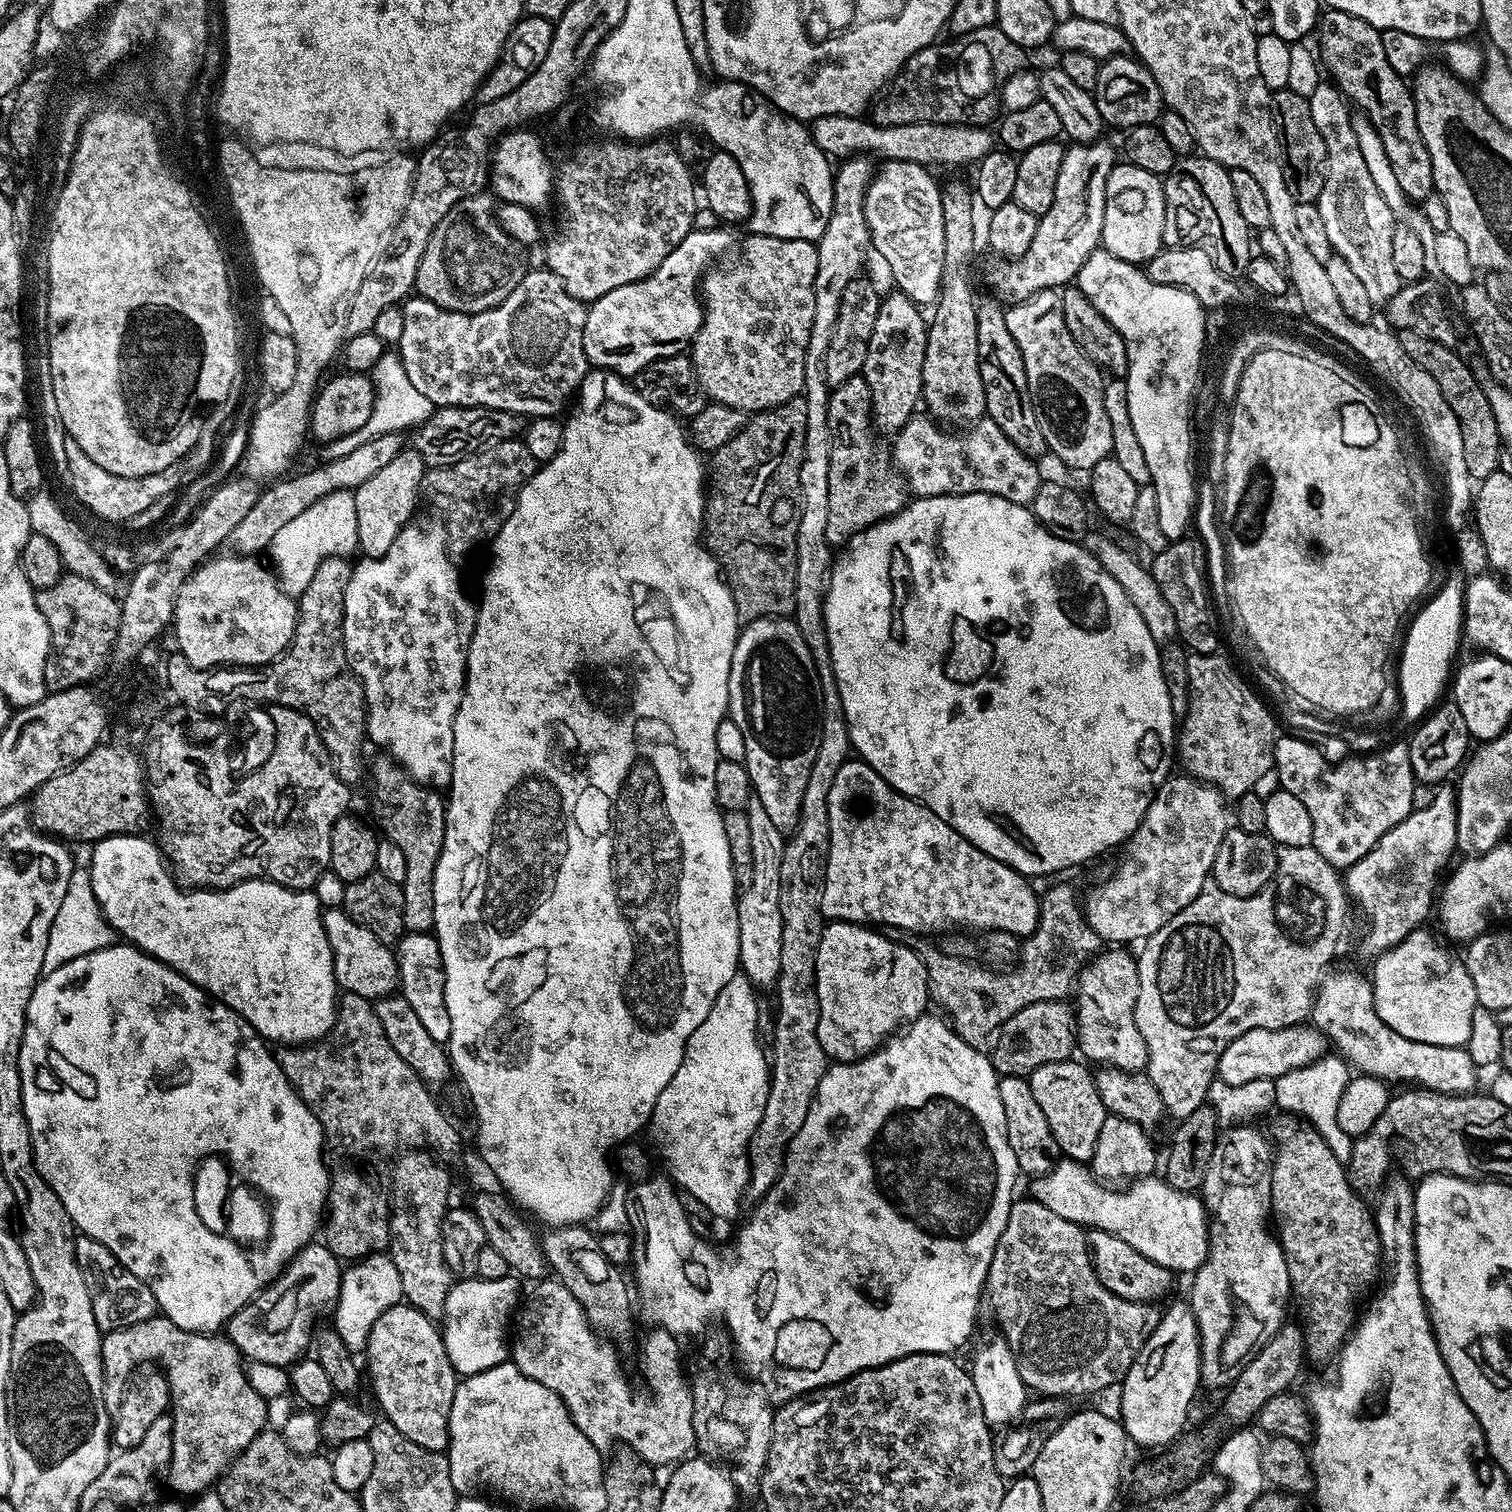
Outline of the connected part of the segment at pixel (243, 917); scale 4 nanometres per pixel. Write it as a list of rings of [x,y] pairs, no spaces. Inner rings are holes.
[[[125,834],[122,836],[108,836],[105,840],[95,841],[91,845],[92,861],[86,864],[88,877],[92,883],[92,893],[96,899],[95,907],[103,912],[108,920],[113,933],[120,932],[127,943],[137,947],[148,956],[153,956],[156,960],[161,960],[163,964],[170,965],[178,974],[185,976],[191,984],[196,984],[208,993],[209,996],[221,1000],[227,1008],[232,1008],[238,1013],[259,1036],[263,1036],[265,1041],[276,1046],[303,1046],[315,1041],[322,1040],[324,1035],[336,1025],[336,1013],[338,1011],[338,985],[334,966],[332,965],[332,951],[330,942],[326,938],[324,929],[324,917],[320,900],[312,890],[297,890],[294,888],[283,888],[280,884],[275,884],[273,880],[243,880],[241,884],[236,884],[232,888],[221,888],[219,890],[185,890],[174,879],[169,865],[162,862],[162,853],[155,843],[143,840],[140,834]],[[134,890],[152,890],[152,918],[144,918],[144,912],[132,912],[132,894]]]

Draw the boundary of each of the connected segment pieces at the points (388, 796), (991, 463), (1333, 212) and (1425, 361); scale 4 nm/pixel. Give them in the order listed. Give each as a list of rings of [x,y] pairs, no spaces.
[[[383,758],[384,760],[376,760],[370,764],[370,776],[372,772],[372,816],[376,820],[380,820],[379,831],[383,833],[387,840],[394,842],[394,846],[398,846],[398,850],[402,850],[402,854],[406,854],[406,878],[403,882],[404,889],[404,905],[402,906],[402,922],[404,923],[405,932],[432,932],[436,927],[434,922],[434,870],[438,866],[438,858],[442,850],[442,842],[444,841],[444,814],[446,811],[446,800],[437,789],[427,785],[419,784],[418,781],[412,779],[395,760],[391,758]]]
[[[913,415],[911,420],[904,423],[904,427],[895,433],[896,445],[892,448],[892,460],[897,472],[904,478],[905,485],[913,497],[922,496],[961,496],[962,494],[990,494],[1001,496],[1015,504],[1031,505],[1034,494],[1038,494],[1038,486],[1042,482],[1040,468],[1031,456],[1023,456],[998,430],[995,422],[981,418],[971,425],[969,432],[943,432],[941,425],[927,415]]]
[[[1321,82],[1318,90],[1308,97],[1310,114],[1322,142],[1326,142],[1328,165],[1324,171],[1324,185],[1318,201],[1322,222],[1330,238],[1333,253],[1346,258],[1350,270],[1362,282],[1362,287],[1370,293],[1370,302],[1374,306],[1387,305],[1388,300],[1398,294],[1402,286],[1398,274],[1394,271],[1393,243],[1398,221],[1392,215],[1390,206],[1386,206],[1378,186],[1370,178],[1370,170],[1358,150],[1358,140],[1354,138],[1353,115],[1346,97],[1335,83]]]
[[[1400,332],[1399,337],[1402,350],[1406,350],[1406,354],[1414,358],[1414,362],[1418,362],[1418,366],[1422,366],[1422,370],[1426,370],[1430,378],[1434,378],[1434,382],[1438,382],[1442,398],[1446,398],[1450,410],[1454,410],[1454,418],[1458,418],[1458,426],[1462,426],[1462,450],[1466,454],[1466,470],[1473,481],[1485,480],[1492,472],[1497,471],[1502,451],[1498,426],[1495,424],[1493,411],[1490,410],[1485,389],[1476,381],[1475,374],[1464,365],[1463,358],[1453,351],[1453,347],[1413,332]]]

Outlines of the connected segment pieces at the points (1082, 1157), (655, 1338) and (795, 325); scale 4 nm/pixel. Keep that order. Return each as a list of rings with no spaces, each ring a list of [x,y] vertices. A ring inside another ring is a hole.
[[[1069,1058],[1062,1062],[1038,1066],[1038,1070],[1034,1070],[1027,1080],[1032,1087],[1035,1101],[1046,1116],[1049,1130],[1053,1132],[1053,1138],[1061,1153],[1067,1159],[1088,1162],[1096,1153],[1098,1133],[1102,1131],[1106,1113],[1102,1098],[1096,1089],[1093,1073],[1088,1073],[1083,1068],[1083,1063],[1075,1064],[1074,1061],[1075,1059]]]
[[[545,1278],[535,1285],[536,1288],[519,1305],[518,1315],[514,1320],[514,1335],[510,1340],[510,1360],[526,1378],[542,1382],[546,1390],[554,1390],[566,1406],[574,1426],[586,1434],[597,1451],[607,1453],[612,1440],[631,1450],[648,1464],[675,1465],[693,1451],[694,1422],[692,1421],[692,1390],[690,1380],[684,1377],[684,1368],[680,1365],[680,1348],[676,1345],[677,1337],[665,1328],[656,1328],[644,1340],[644,1376],[648,1379],[648,1388],[652,1397],[636,1396],[630,1381],[624,1377],[624,1368],[620,1365],[620,1356],[611,1343],[605,1342],[588,1325],[582,1306],[555,1278]]]
[[[748,234],[740,248],[740,257],[729,268],[716,268],[705,271],[698,289],[698,295],[704,309],[704,320],[698,334],[690,345],[692,369],[696,371],[697,385],[704,391],[709,401],[726,406],[734,406],[749,414],[764,411],[765,408],[777,408],[788,400],[801,395],[804,391],[804,367],[806,366],[806,346],[810,342],[810,326],[814,326],[814,278],[818,274],[818,250],[811,240],[787,240],[773,236]]]

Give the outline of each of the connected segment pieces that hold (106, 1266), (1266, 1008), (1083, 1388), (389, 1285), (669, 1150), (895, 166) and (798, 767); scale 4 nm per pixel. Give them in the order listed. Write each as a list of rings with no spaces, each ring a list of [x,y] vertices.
[[[80,1234],[75,1237],[74,1243],[76,1261],[82,1270],[84,1281],[88,1284],[88,1293],[94,1306],[94,1322],[99,1326],[101,1333],[134,1326],[157,1315],[154,1294],[150,1294],[146,1285],[137,1276],[130,1274],[130,1270],[122,1267],[118,1258],[114,1258],[114,1254],[110,1254],[110,1250],[102,1246],[102,1242]]]
[[[1290,846],[1289,848],[1281,847],[1276,853],[1276,875],[1272,881],[1265,886],[1261,892],[1253,896],[1235,896],[1226,894],[1220,888],[1215,886],[1205,887],[1204,891],[1186,906],[1162,930],[1158,930],[1154,935],[1149,936],[1143,941],[1141,952],[1138,952],[1136,965],[1138,966],[1138,998],[1136,999],[1136,1021],[1138,1030],[1142,1030],[1142,1038],[1146,1042],[1148,1051],[1148,1066],[1146,1074],[1154,1082],[1158,1094],[1162,1094],[1164,1111],[1169,1117],[1173,1116],[1173,1121],[1179,1122],[1184,1120],[1194,1110],[1205,1107],[1208,1096],[1208,1087],[1211,1086],[1212,1080],[1217,1079],[1216,1067],[1220,1061],[1222,1050],[1234,1042],[1234,1038],[1242,1038],[1250,1030],[1278,1030],[1279,1028],[1289,1028],[1295,1024],[1305,1023],[1312,1015],[1312,1006],[1316,1003],[1316,990],[1320,986],[1320,981],[1324,979],[1329,971],[1332,959],[1336,956],[1336,947],[1340,944],[1340,935],[1344,932],[1344,919],[1348,916],[1350,909],[1350,897],[1346,891],[1345,881],[1341,873],[1318,850],[1314,847],[1299,848]]]
[[[1035,1198],[1027,1199],[1013,1199],[1010,1218],[1006,1222],[1006,1230],[1002,1230],[1002,1238],[998,1238],[998,1246],[994,1250],[994,1258],[990,1262],[988,1277],[984,1283],[986,1304],[992,1307],[992,1312],[996,1315],[1001,1330],[1004,1331],[1001,1332],[1003,1339],[1007,1340],[1010,1350],[1014,1354],[1018,1374],[1022,1378],[1024,1387],[1040,1396],[1069,1398],[1068,1396],[1084,1396],[1087,1392],[1100,1392],[1103,1388],[1110,1387],[1111,1384],[1119,1385],[1123,1381],[1124,1375],[1130,1370],[1132,1363],[1135,1362],[1136,1355],[1142,1350],[1142,1346],[1158,1326],[1161,1313],[1158,1308],[1156,1312],[1157,1305],[1155,1303],[1127,1300],[1106,1290],[1106,1286],[1102,1286],[1102,1282],[1096,1276],[1096,1271],[1092,1268],[1092,1258],[1085,1229],[1066,1218],[1058,1218],[1058,1214],[1054,1214],[1054,1210],[1046,1210],[1046,1206],[1042,1206]]]
[[[377,1254],[349,1263],[342,1271],[340,1293],[334,1309],[334,1327],[338,1338],[346,1342],[346,1350],[353,1354],[363,1353],[367,1349],[368,1335],[374,1322],[378,1322],[378,1318],[382,1318],[390,1306],[403,1300],[402,1277],[398,1275],[398,1266],[394,1266],[391,1255]]]
[[[742,974],[730,978],[730,982],[722,986],[718,998],[714,998],[714,1006],[710,1006],[710,1014],[706,1014],[706,1022],[702,1022],[702,1026],[690,1034],[682,1066],[674,1070],[674,1078],[670,1078],[670,1082],[666,1082],[666,1090],[658,1094],[658,1102],[650,1121],[651,1127],[656,1127],[656,1140],[668,1163],[667,1175],[685,1193],[693,1192],[697,1202],[716,1216],[734,1215],[740,1208],[740,1199],[745,1199],[748,1187],[748,1146],[766,1110],[770,1064],[765,1053],[763,1056],[756,1045],[756,1023],[760,1020],[756,996],[757,989]]]
[[[884,160],[878,171],[868,183],[864,195],[864,213],[868,223],[868,232],[872,236],[871,247],[888,263],[892,276],[896,279],[895,287],[906,294],[917,306],[935,305],[942,282],[943,254],[946,242],[943,240],[941,185],[931,176],[923,164]]]
[[[788,618],[753,620],[743,625],[736,637],[734,658],[730,662],[728,679],[728,716],[742,730],[746,738],[744,767],[750,774],[752,791],[762,802],[766,815],[785,834],[791,833],[800,817],[802,796],[806,794],[806,780],[810,778],[810,766],[818,755],[820,740],[820,711],[823,694],[820,692],[818,670],[810,650],[802,640],[798,626]]]

